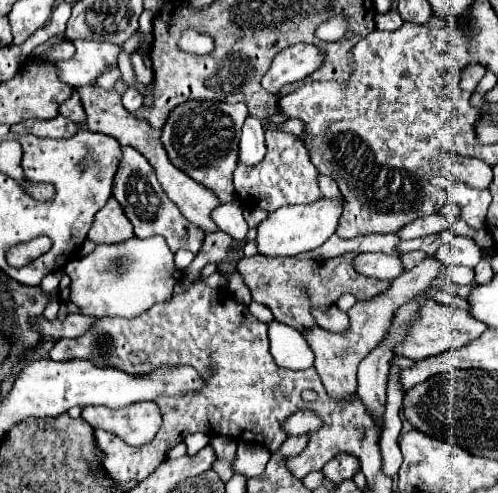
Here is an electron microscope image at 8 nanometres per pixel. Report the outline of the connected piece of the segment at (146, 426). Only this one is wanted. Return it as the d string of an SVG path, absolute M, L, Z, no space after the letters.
M137 402L121 410L85 406L81 418L95 428L105 428L107 432L117 434L131 446L143 446L151 442L161 428L161 410L155 402Z

